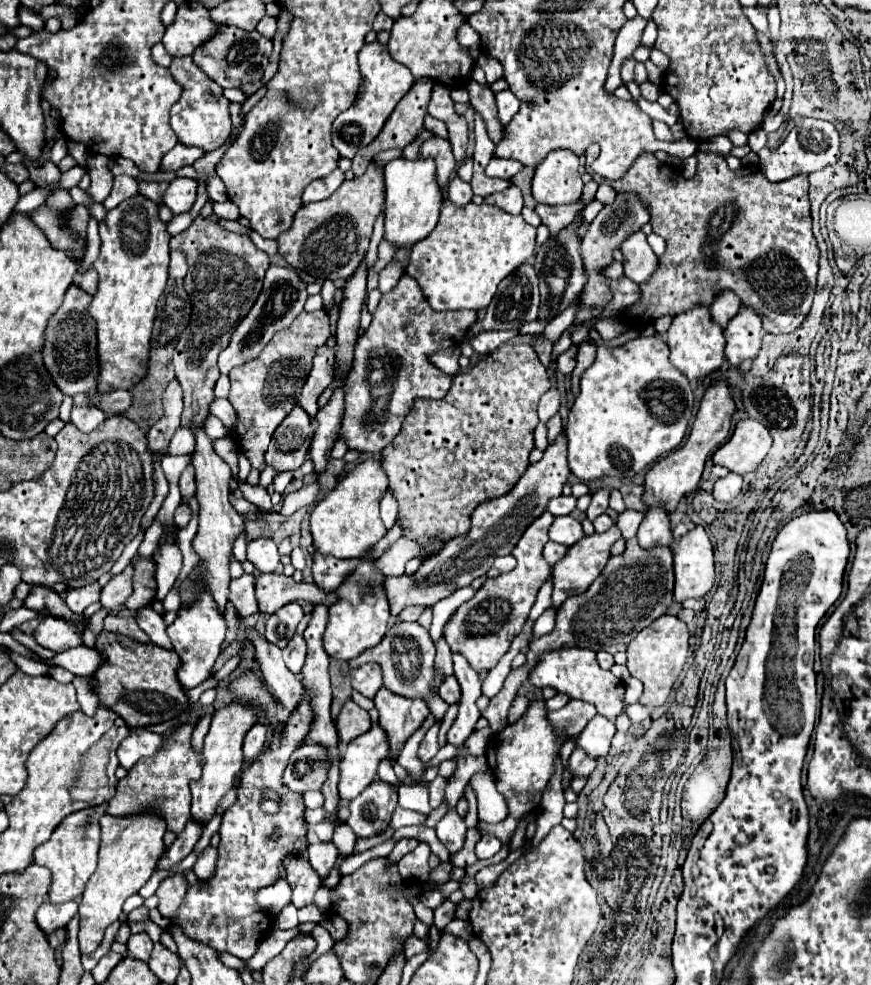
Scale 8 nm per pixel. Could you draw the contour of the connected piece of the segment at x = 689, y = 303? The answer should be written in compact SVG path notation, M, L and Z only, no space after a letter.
M597 144L590 145L586 149L586 171L592 175L592 179L596 183L608 183L612 185L616 191L634 191L640 195L640 199L646 203L646 207L650 209L652 213L652 219L650 219L650 225L654 227L654 233L664 237L666 239L666 251L664 255L658 257L658 269L654 271L654 275L650 277L650 281L646 281L646 285L640 285L640 301L636 305L632 305L630 309L624 311L624 317L632 323L632 325L646 325L646 323L652 323L654 319L662 317L662 315L678 315L682 311L688 311L696 305L712 305L716 293L724 287L724 289L732 289L740 299L742 299L742 305L748 305L752 309L756 309L756 313L762 317L762 327L766 333L792 333L794 329L798 329L804 321L804 317L808 315L810 307L812 307L812 299L814 299L814 293L816 293L816 275L818 275L818 245L816 245L816 239L812 235L812 217L810 217L810 201L808 201L808 177L806 175L796 175L792 179L786 179L786 181L780 181L780 183L772 183L772 181L766 181L766 177L762 175L760 167L756 165L744 165L742 169L738 171L732 171L726 163L724 157L716 155L716 153L706 153L706 151L696 151L696 159L698 159L698 167L696 167L696 175L692 179L684 179L680 175L680 171L676 171L676 167L668 167L664 163L660 163L652 153L640 153L634 161L634 165L626 171L626 175L618 181L608 181L600 175L596 175L592 169L590 169L590 163L600 155L600 149Z

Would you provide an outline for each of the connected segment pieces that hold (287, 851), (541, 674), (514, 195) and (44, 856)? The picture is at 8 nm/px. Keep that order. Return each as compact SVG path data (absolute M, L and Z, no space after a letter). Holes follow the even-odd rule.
M304 689L302 701L296 705L278 735L278 749L264 751L242 771L238 799L222 815L216 871L212 877L204 879L202 885L190 885L190 893L186 893L182 909L178 909L178 925L186 929L188 937L194 937L194 941L202 941L212 949L242 957L244 961L258 951L260 941L272 927L270 913L260 909L260 905L256 903L258 889L274 885L274 881L280 879L280 867L286 857L306 855L306 805L302 793L294 793L282 785L282 773L286 769L290 753L294 753L294 749L298 749L298 745L306 741L306 735L314 721L310 699L310 691ZM266 789L272 789L280 797L280 811L276 815L268 815L260 809L260 803L266 799Z
M570 647L570 649L556 649L552 653L544 653L538 659L538 665L534 665L534 669L530 671L530 683L534 687L554 687L560 693L570 695L570 699L580 699L580 701L588 701L592 705L596 705L598 713L608 717L610 721L614 721L624 709L624 683L620 679L616 679L612 675L612 671L604 671L600 669L598 661L596 661L596 653L590 649L578 649L578 647Z
M510 185L506 191L492 193L492 195L484 197L484 203L496 205L496 207L504 209L510 215L520 215L520 211L524 207L524 203L522 203L522 191L516 185Z
M96 805L82 809L78 813L72 813L54 829L50 841L40 845L34 851L36 865L48 867L52 871L52 887L48 893L50 903L64 903L80 897L84 893L86 881L96 871L96 859L98 859L98 847L100 847L100 817L106 813L106 805Z

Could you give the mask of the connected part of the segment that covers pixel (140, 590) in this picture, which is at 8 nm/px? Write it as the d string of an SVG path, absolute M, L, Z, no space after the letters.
M138 557L132 559L134 575L132 575L132 587L134 593L126 599L126 609L142 609L142 605L152 605L156 597L156 563L154 559Z

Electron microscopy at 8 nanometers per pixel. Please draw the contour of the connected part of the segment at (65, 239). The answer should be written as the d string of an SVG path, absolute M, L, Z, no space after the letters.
M74 205L68 215L60 215L56 209L36 209L30 219L54 249L64 251L72 261L80 261L86 251L86 225L90 219L86 205Z

